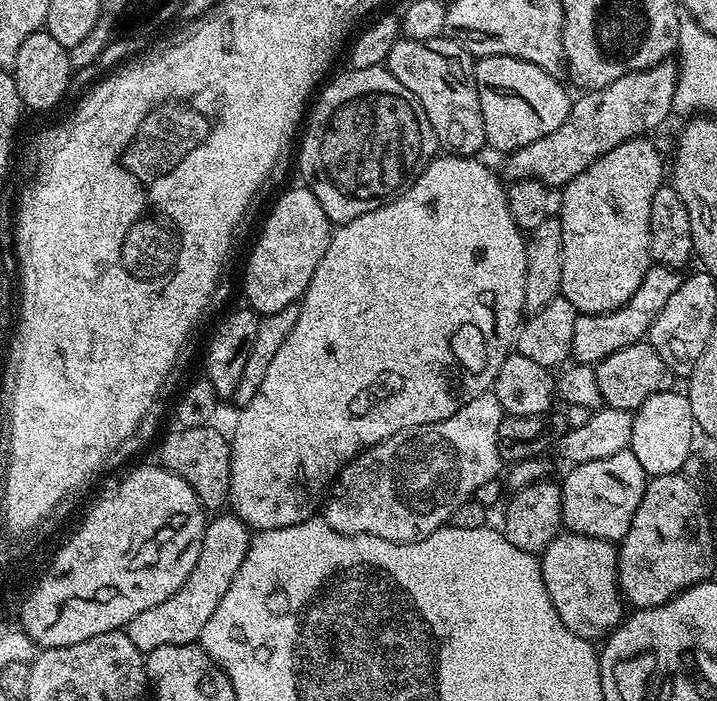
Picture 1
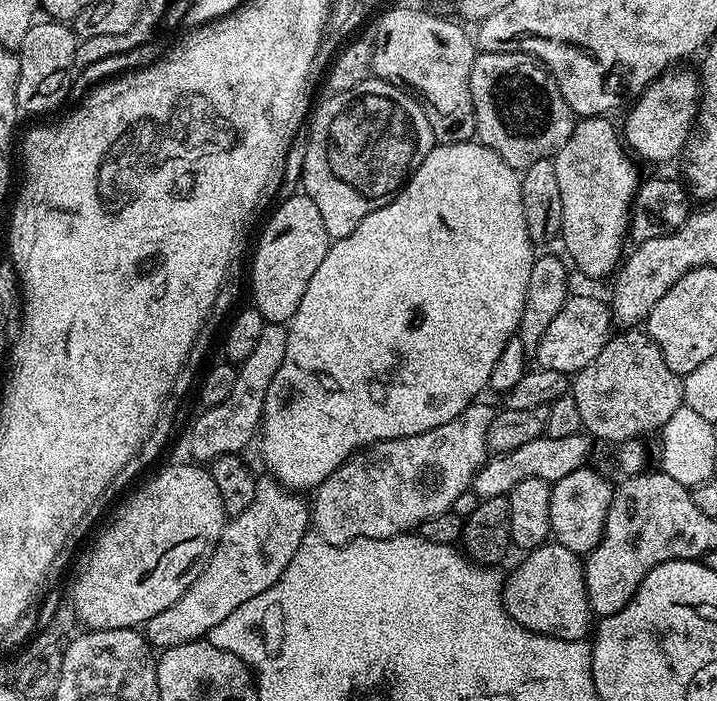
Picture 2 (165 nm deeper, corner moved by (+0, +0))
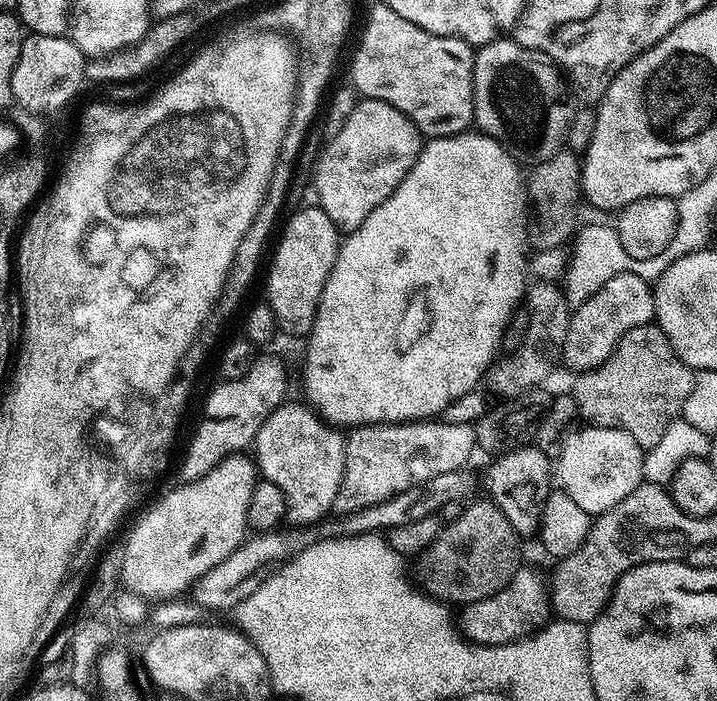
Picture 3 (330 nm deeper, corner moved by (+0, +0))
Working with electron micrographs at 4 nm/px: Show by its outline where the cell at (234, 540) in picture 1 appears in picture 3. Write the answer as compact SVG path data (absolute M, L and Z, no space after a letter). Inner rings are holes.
M304 402L279 404L262 422L254 441L254 463L263 479L282 490L289 525L319 524L335 509L344 473L345 441L336 432Z

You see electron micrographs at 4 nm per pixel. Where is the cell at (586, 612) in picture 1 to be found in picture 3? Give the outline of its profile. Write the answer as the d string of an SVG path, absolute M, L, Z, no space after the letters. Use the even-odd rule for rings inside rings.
M521 566L498 594L463 605L458 616L458 627L474 644L510 644L513 640L523 640L525 636L539 633L550 617L550 588L544 580L528 566Z

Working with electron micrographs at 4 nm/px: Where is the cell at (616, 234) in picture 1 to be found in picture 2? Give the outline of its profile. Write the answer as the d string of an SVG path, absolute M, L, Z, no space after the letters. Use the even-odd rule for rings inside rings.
M607 115L577 119L570 138L566 138L566 146L551 159L562 197L559 239L564 240L567 259L572 259L584 276L611 277L617 271L626 252L624 240L638 187L637 165L626 151L617 125L615 128L608 119Z

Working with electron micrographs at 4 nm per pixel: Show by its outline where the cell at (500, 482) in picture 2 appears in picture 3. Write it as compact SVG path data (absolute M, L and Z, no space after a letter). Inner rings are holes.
M468 470L438 474L438 478L414 486L386 502L363 508L358 512L337 515L335 517L337 520L325 518L319 524L298 526L288 530L292 532L273 530L249 535L244 543L234 550L234 554L222 558L222 562L218 562L214 570L198 578L198 582L190 589L191 599L202 606L209 607L215 614L222 614L227 608L228 611L234 610L247 596L254 594L254 590L258 590L260 583L272 575L279 565L291 560L293 556L297 556L312 544L317 544L320 540L331 540L334 536L360 536L364 532L380 534L389 528L406 526L406 522L418 522L418 518L435 516L446 502L464 500L471 484L472 476Z

